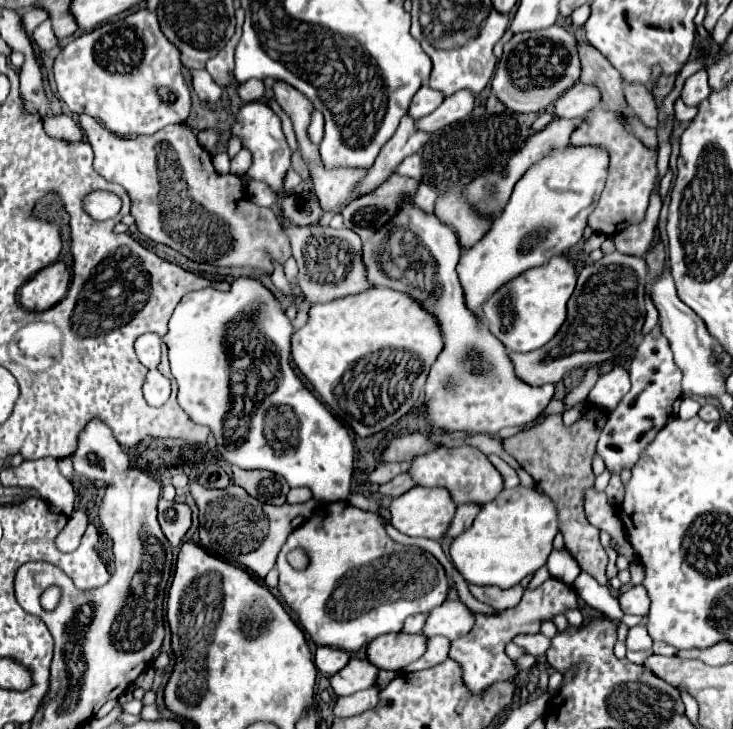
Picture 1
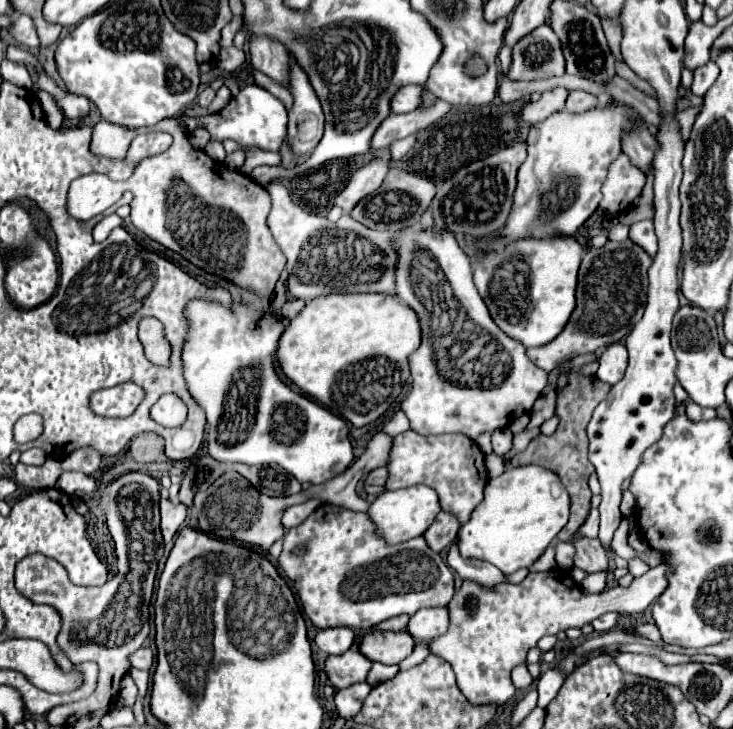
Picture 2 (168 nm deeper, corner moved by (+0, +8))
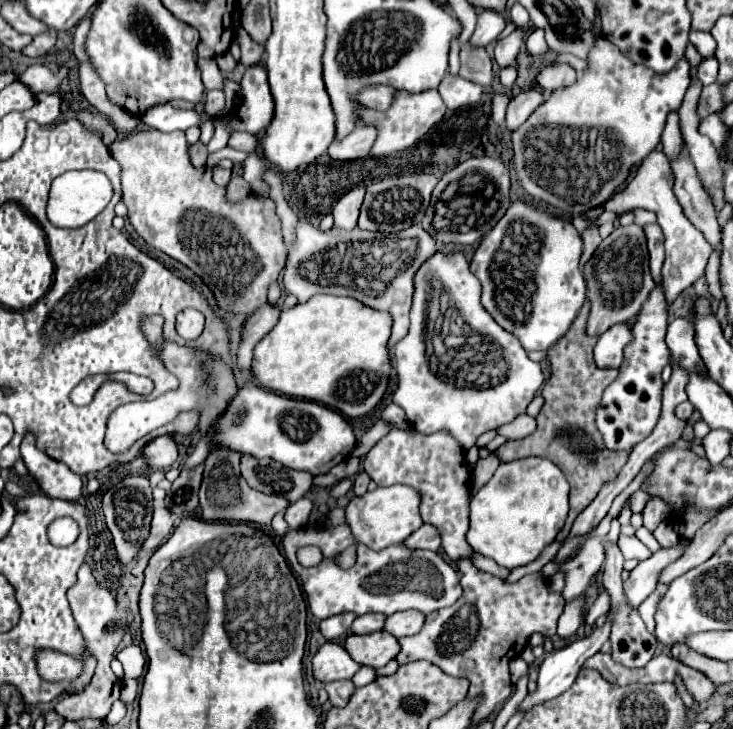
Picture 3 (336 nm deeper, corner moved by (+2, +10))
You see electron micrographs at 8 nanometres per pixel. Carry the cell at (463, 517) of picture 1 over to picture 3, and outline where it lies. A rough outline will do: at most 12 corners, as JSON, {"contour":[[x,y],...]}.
{"contour":[[422,524],[404,542],[408,548],[438,550],[440,532]]}

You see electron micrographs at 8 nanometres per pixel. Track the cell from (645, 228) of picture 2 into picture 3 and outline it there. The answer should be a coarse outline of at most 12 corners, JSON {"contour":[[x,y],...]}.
{"contour":[[658,224],[644,226],[654,282],[664,262],[664,234]]}

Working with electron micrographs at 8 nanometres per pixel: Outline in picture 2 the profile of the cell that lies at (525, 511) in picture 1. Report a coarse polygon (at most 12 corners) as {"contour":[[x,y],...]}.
{"contour":[[538,464],[490,478],[460,552],[504,574],[532,566],[570,498]]}

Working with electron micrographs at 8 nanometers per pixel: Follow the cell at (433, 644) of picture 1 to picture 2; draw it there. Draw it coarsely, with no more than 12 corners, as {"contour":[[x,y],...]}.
{"contour":[[418,644],[408,658],[398,666],[400,670],[414,668],[430,652],[426,644]]}

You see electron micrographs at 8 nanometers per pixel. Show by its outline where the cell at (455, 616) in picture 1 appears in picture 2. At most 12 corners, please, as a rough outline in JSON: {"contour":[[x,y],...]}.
{"contour":[[422,608],[410,616],[406,632],[426,642],[442,636],[446,608]]}

